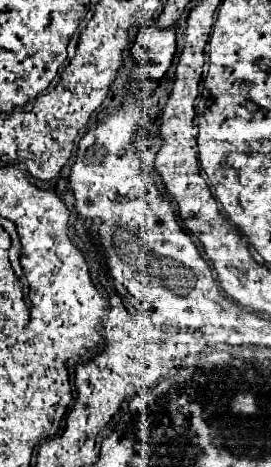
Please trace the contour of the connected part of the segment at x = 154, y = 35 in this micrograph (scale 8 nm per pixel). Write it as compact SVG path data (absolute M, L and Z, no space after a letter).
M156 26L144 28L132 48L134 62L138 66L150 64L150 82L162 80L166 70L172 64L172 56L176 52L176 30L158 30Z

